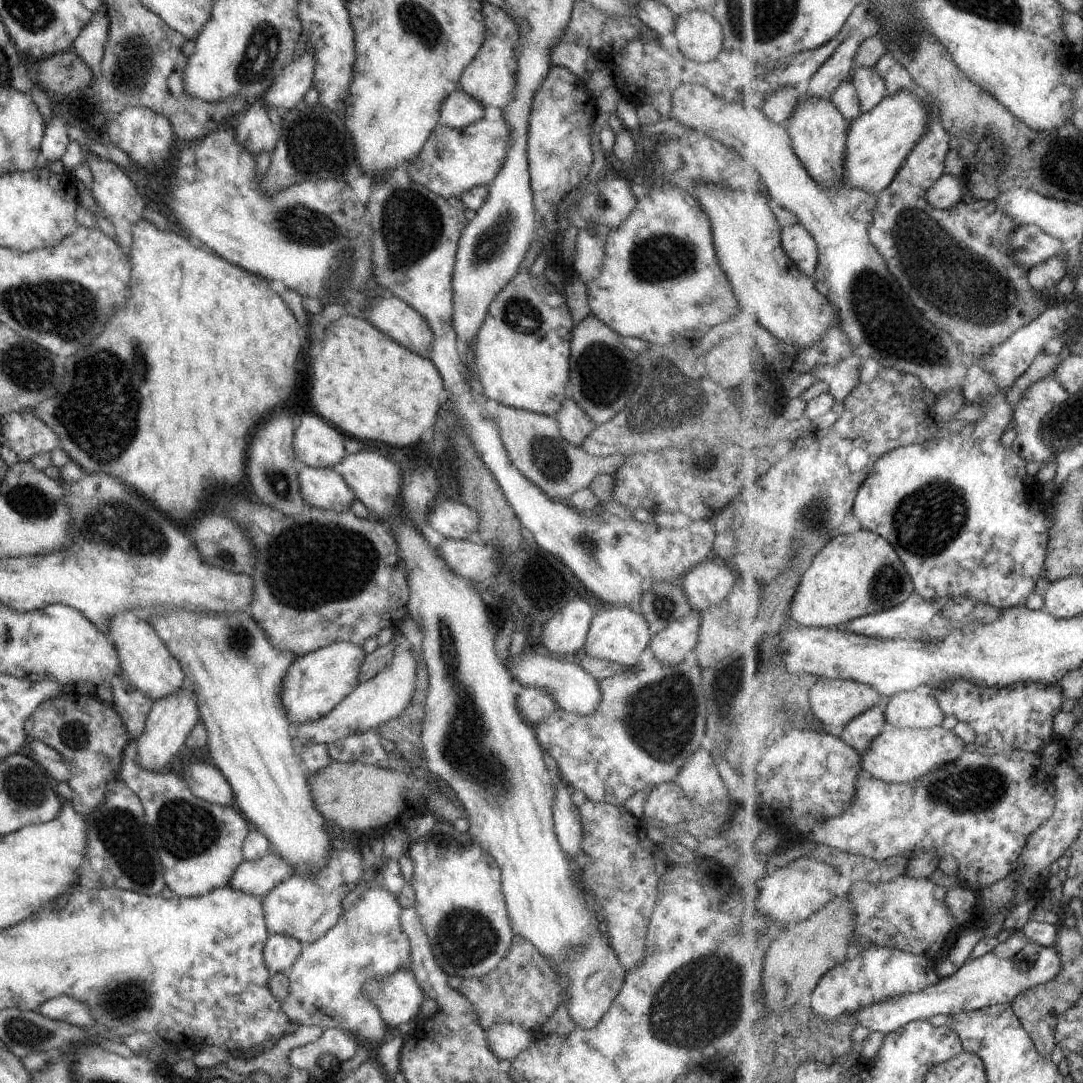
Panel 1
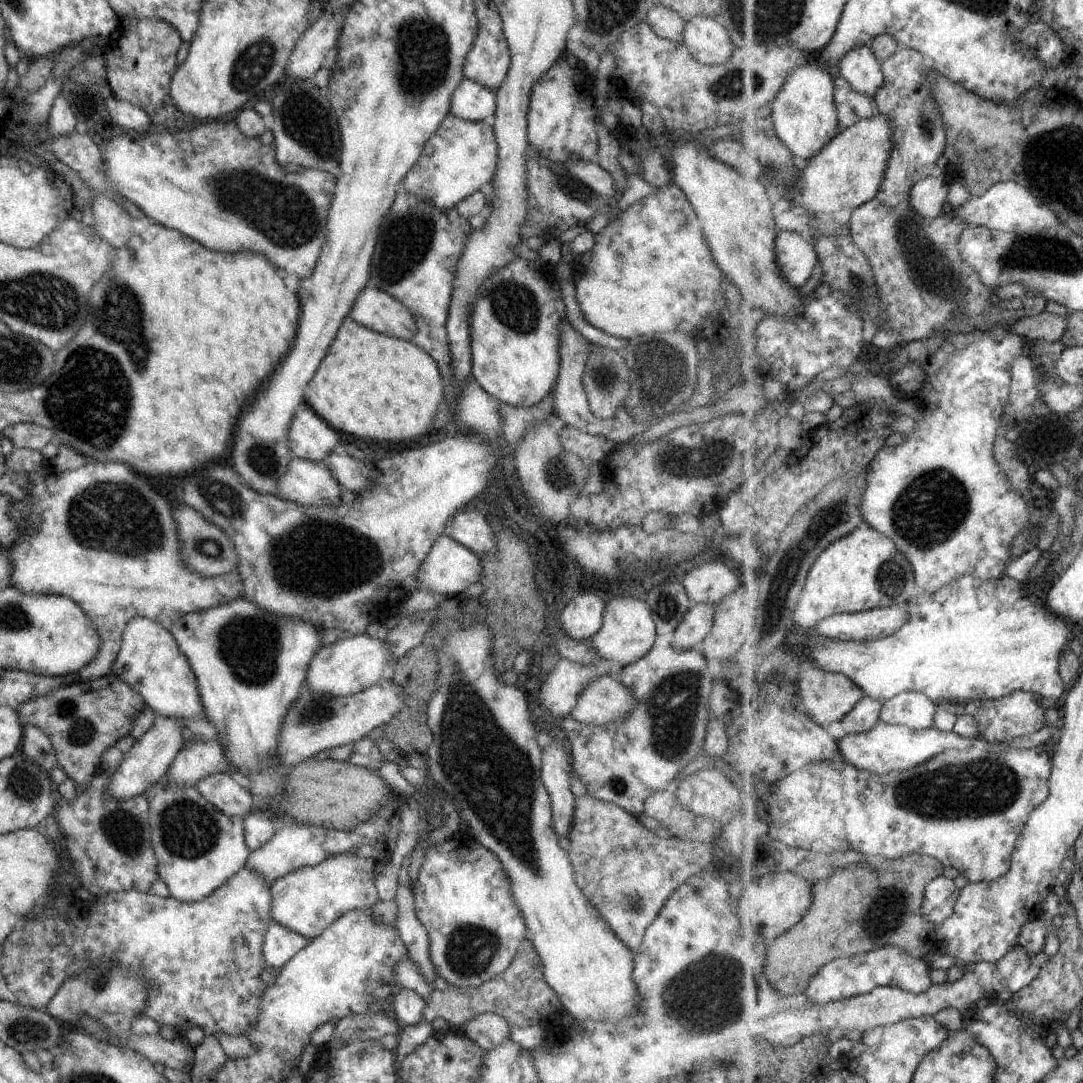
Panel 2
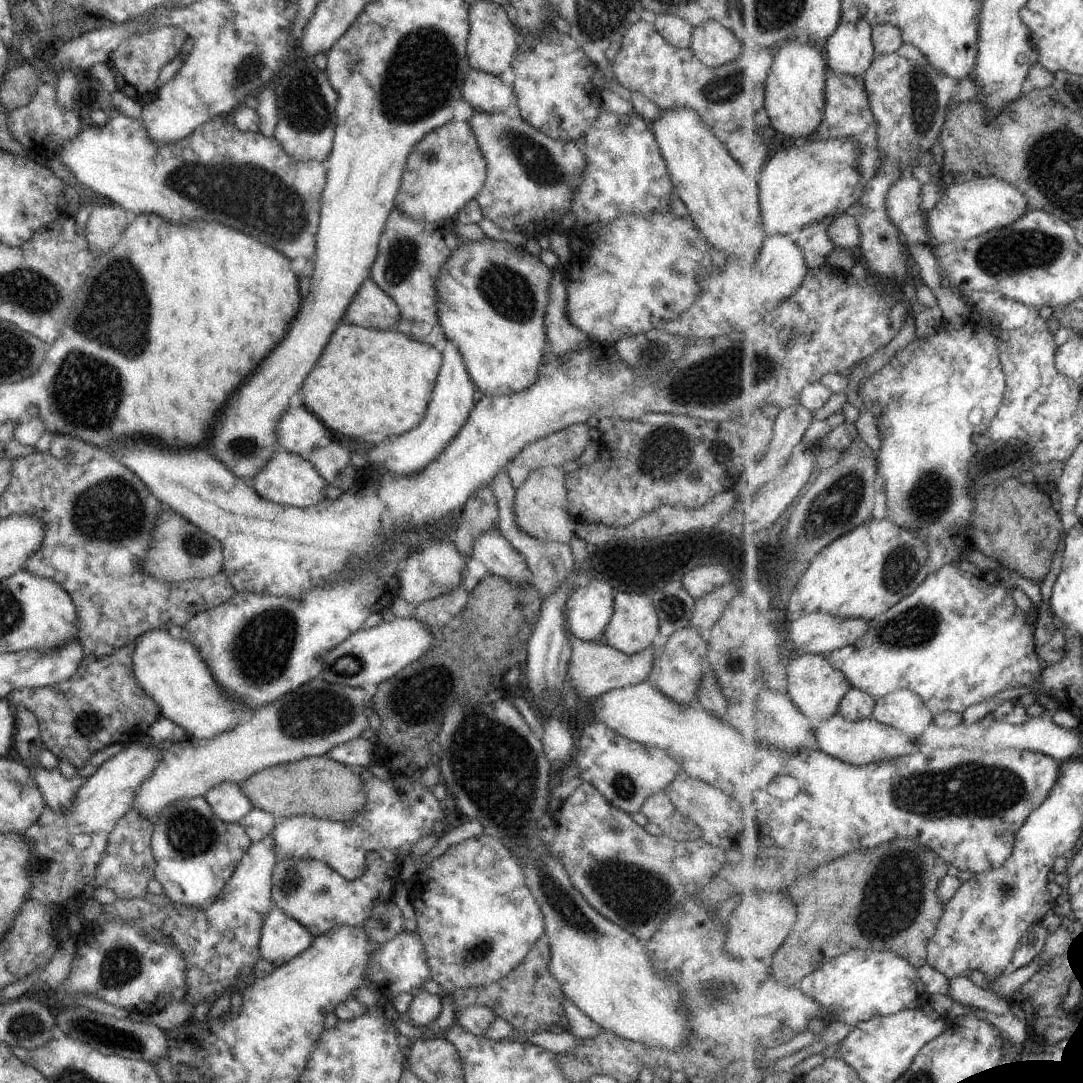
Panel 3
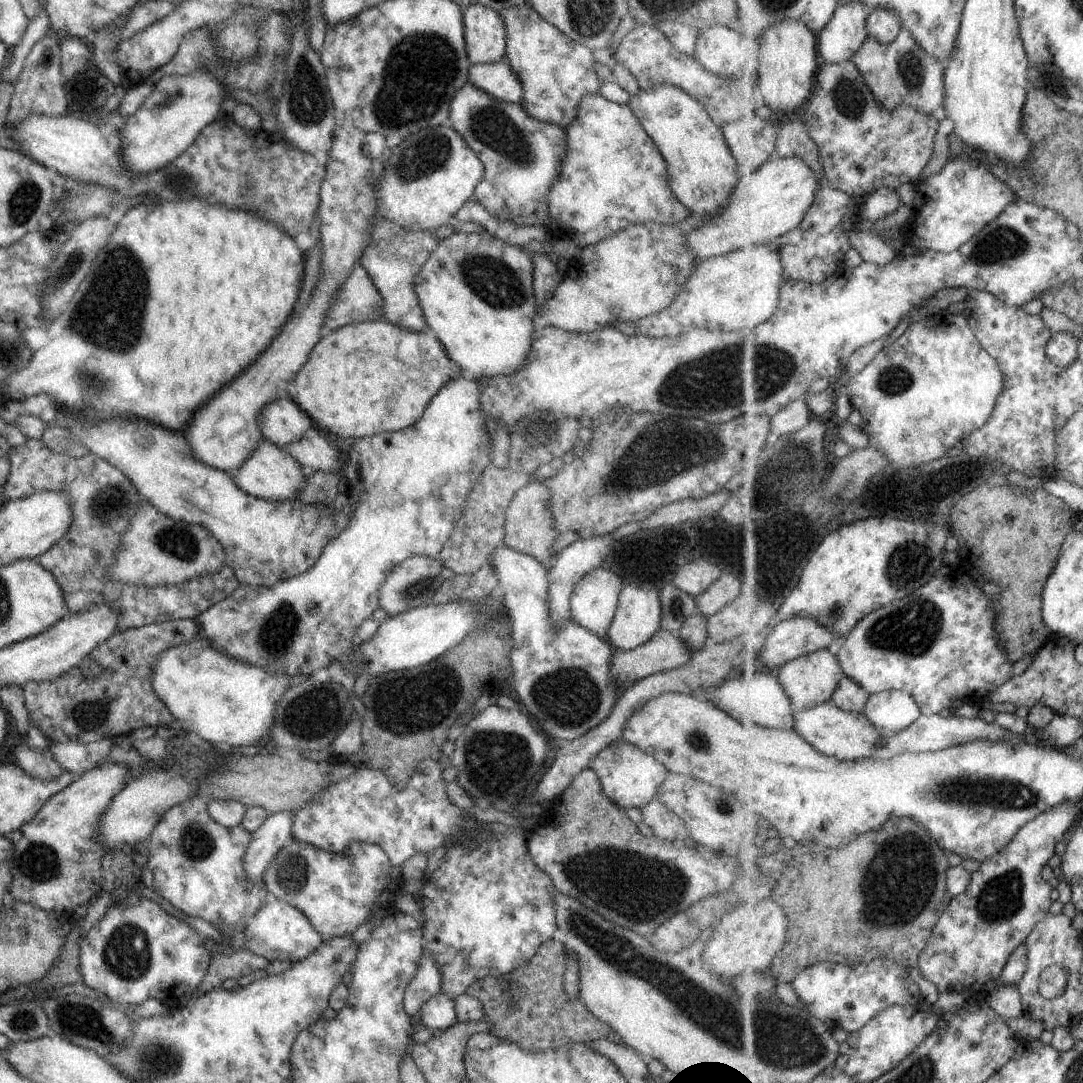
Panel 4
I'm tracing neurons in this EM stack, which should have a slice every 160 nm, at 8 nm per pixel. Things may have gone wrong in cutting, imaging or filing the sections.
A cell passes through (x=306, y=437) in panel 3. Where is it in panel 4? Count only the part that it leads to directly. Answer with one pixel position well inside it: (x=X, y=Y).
(x=281, y=421)

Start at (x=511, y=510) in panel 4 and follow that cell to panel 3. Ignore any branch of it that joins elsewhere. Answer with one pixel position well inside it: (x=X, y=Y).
(x=540, y=510)

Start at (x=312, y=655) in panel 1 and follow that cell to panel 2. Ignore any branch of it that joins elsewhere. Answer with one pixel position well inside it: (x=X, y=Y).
(x=350, y=665)

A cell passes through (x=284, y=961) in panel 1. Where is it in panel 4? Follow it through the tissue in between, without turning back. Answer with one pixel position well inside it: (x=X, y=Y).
(x=279, y=932)

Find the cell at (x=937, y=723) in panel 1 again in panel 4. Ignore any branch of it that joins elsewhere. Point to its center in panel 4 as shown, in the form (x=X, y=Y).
(x=892, y=712)

